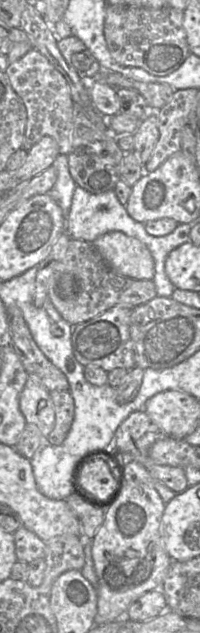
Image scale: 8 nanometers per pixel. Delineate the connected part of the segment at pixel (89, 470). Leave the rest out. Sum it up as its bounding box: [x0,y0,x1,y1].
[76,459,115,500]

